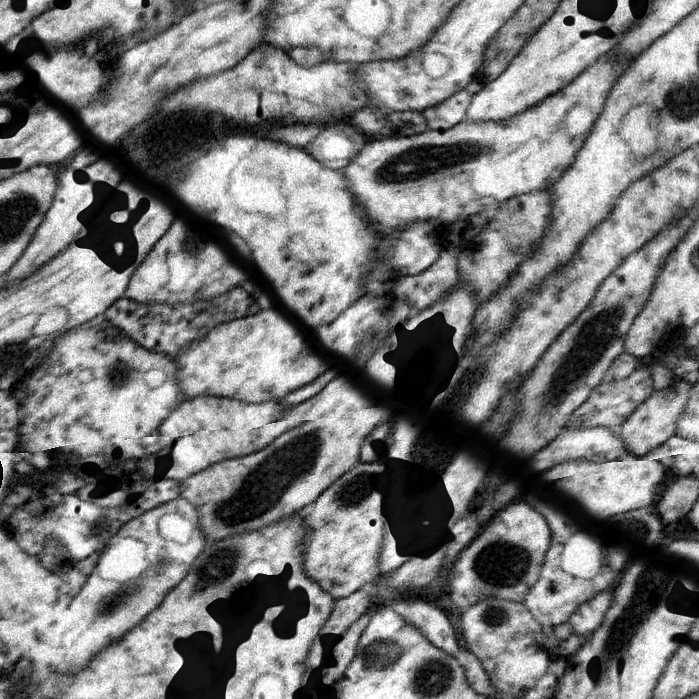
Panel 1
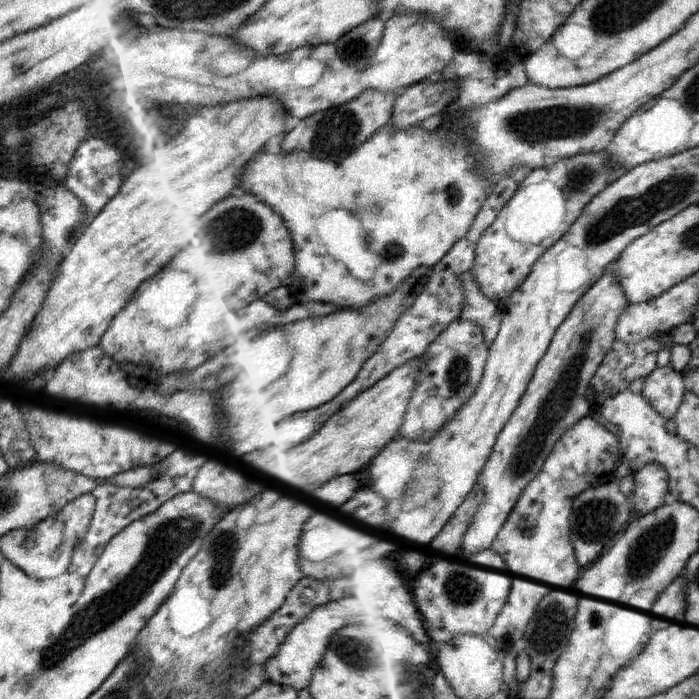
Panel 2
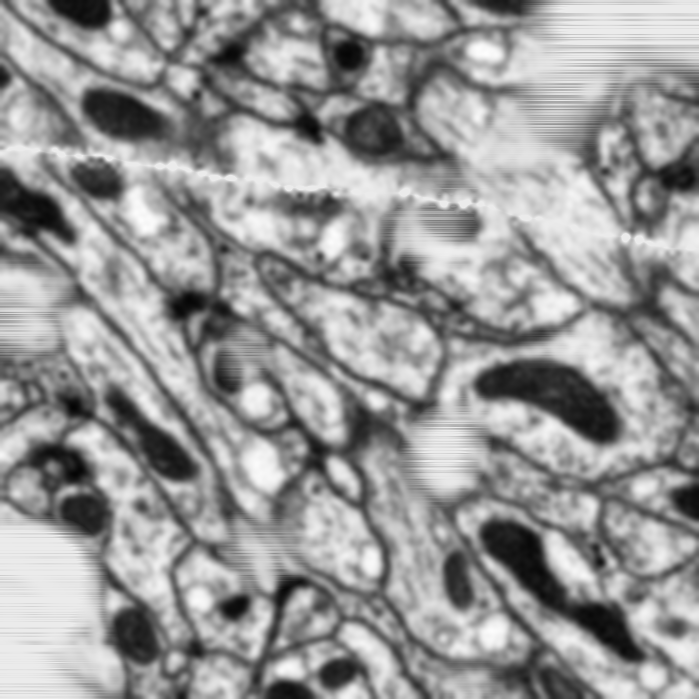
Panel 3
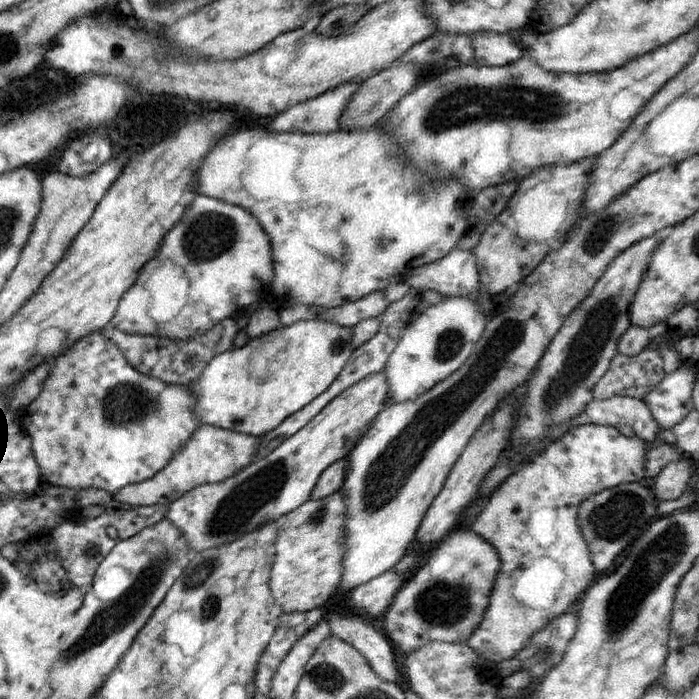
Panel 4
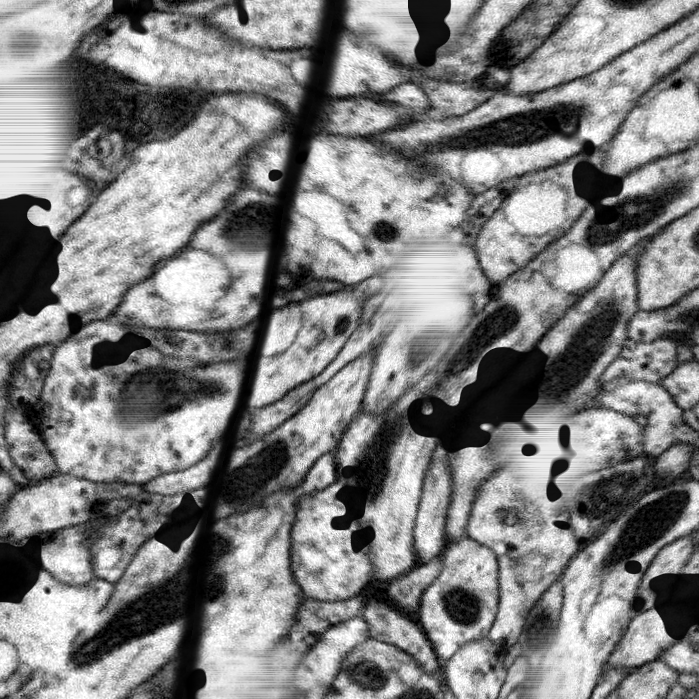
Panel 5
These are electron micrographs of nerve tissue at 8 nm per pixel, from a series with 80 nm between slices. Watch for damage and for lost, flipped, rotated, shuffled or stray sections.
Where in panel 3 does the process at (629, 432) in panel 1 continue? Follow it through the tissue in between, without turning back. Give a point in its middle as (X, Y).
(6, 399)

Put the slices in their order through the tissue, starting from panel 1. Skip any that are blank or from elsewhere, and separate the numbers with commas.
1, 4, 5, 2, 3

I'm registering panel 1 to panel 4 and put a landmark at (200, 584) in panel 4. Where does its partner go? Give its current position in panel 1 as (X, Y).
(229, 569)

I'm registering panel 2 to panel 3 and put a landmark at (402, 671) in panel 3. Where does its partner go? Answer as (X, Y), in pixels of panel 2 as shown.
(283, 638)

